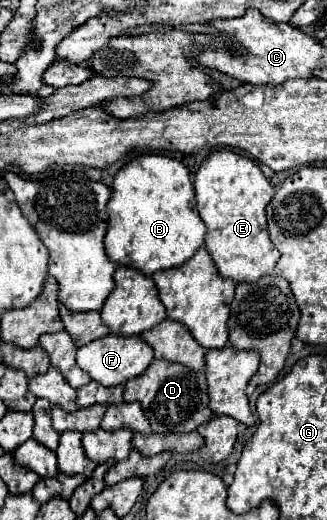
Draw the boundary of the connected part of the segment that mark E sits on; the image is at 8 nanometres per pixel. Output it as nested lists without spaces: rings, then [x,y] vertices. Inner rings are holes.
[[[217,150],[217,152],[211,152],[201,162],[195,174],[195,200],[197,200],[197,210],[207,226],[207,236],[205,236],[207,252],[211,254],[217,266],[217,272],[223,278],[231,278],[235,282],[253,282],[265,274],[275,272],[275,264],[281,254],[277,252],[277,248],[273,248],[269,240],[267,220],[265,220],[265,208],[273,198],[273,192],[275,190],[269,184],[269,180],[263,176],[261,168],[247,156],[235,154],[231,150]]]

